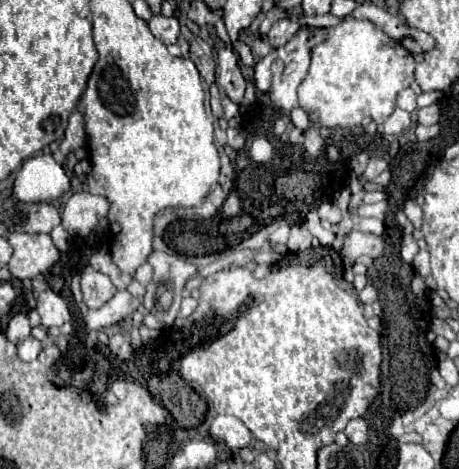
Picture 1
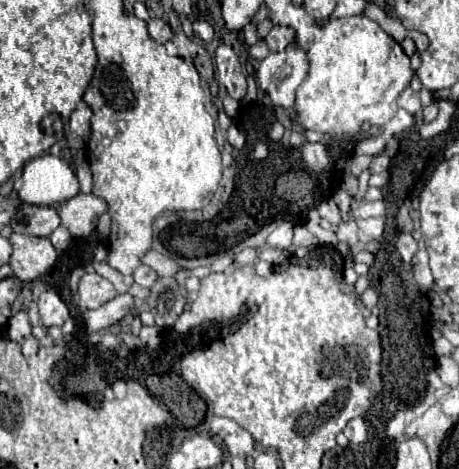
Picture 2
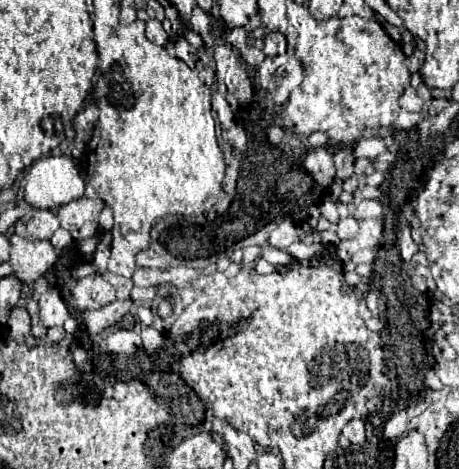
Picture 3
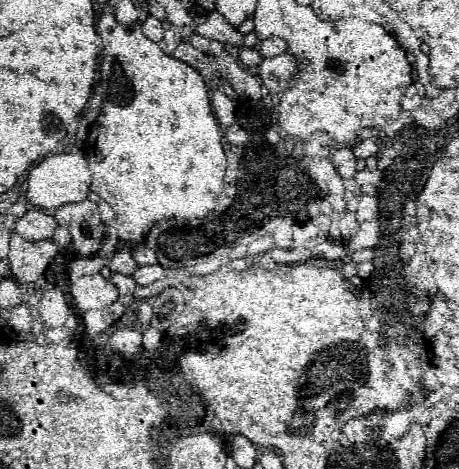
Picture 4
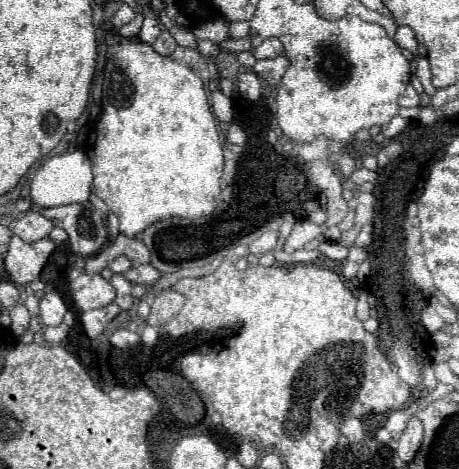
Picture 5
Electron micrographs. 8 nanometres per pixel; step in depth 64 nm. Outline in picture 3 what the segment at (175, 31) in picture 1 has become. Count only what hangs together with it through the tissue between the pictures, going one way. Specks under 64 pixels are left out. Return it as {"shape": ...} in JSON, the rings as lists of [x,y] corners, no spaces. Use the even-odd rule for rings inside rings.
{"shape":[[[146,20],[146,36],[152,40],[152,42],[156,42],[156,44],[166,44],[168,42],[168,34],[164,32],[164,28],[162,28],[162,24],[158,22],[158,20]]]}

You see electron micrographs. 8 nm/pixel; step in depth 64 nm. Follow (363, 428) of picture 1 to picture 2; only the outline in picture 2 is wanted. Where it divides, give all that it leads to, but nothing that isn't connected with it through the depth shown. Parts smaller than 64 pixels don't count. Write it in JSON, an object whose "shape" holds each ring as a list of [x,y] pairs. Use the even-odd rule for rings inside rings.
{"shape":[[[362,418],[350,420],[344,428],[344,436],[354,444],[364,444],[366,442],[366,424],[364,424],[364,420]]]}

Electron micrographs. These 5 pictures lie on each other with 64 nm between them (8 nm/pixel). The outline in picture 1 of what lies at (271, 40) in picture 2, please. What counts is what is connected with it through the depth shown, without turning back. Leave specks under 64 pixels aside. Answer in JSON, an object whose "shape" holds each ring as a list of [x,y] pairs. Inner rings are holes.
{"shape":[[[288,18],[274,22],[272,30],[268,32],[268,38],[270,38],[272,48],[284,46],[284,44],[286,44],[286,42],[288,42],[296,32],[298,32],[298,28],[300,28],[300,24],[294,22],[294,20],[288,20]]]}

